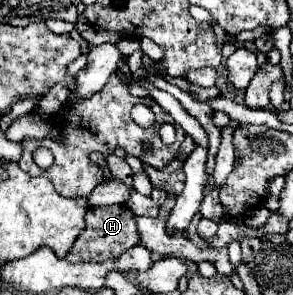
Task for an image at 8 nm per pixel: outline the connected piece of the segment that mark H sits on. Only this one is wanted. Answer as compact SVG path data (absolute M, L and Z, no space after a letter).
M96 206L86 212L86 228L80 238L70 248L66 260L76 262L104 262L110 258L118 258L118 254L128 248L140 244L140 234L136 228L134 212L128 206Z

